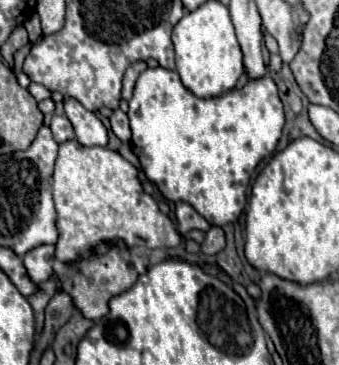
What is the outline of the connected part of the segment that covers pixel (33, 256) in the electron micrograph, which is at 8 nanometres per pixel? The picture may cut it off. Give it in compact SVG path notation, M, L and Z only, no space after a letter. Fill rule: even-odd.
M53 244L37 246L23 256L23 264L35 284L45 282L53 274L53 262L55 262L55 246Z

